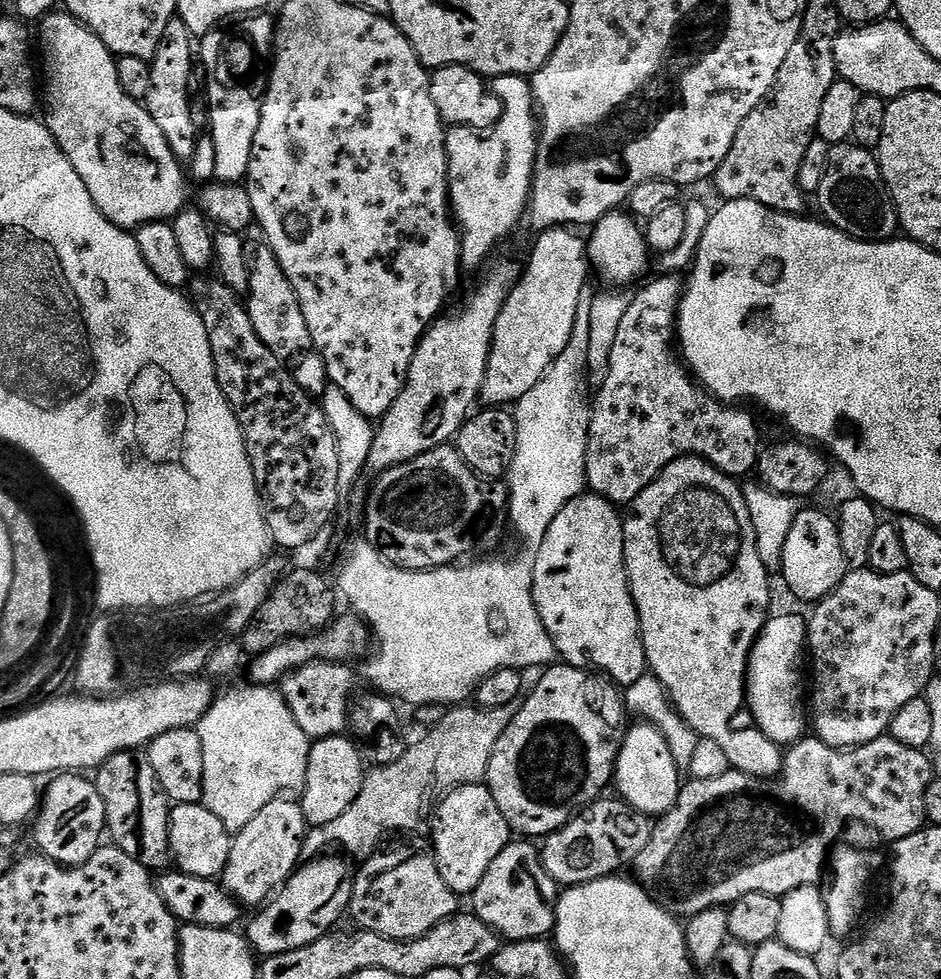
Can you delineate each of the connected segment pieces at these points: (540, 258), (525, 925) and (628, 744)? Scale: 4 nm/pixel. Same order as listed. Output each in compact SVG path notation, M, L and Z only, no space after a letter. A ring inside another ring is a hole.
M557 226L535 237L536 245L528 256L528 265L523 265L523 275L512 287L494 326L486 378L480 391L480 400L485 405L515 405L542 382L542 374L546 374L546 370L554 366L554 358L566 350L582 290L590 284L588 245L583 235L575 236L572 232L575 231L571 227Z
M510 842L498 858L486 870L486 878L478 886L478 890L470 897L471 907L482 922L486 922L496 932L499 932L505 941L514 940L539 940L547 937L556 926L556 902L558 899L558 885L552 881L550 874L546 874L544 864L540 860L540 848L532 842Z
M636 722L624 733L624 745L616 759L614 788L630 806L646 815L659 818L671 810L682 787L682 770L674 762L668 740L659 728L647 722Z

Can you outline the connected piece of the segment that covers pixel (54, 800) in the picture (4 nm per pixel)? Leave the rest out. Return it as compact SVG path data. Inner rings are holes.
M84 774L57 775L55 779L51 781L51 783L53 782L53 784L50 785L49 788L47 785L46 791L43 793L42 796L42 803L40 806L39 813L34 820L34 825L36 824L36 844L38 847L40 847L37 849L39 849L39 851L43 853L43 855L49 856L55 864L63 864L70 868L77 868L78 865L85 864L85 862L88 861L89 858L92 857L92 855L94 855L94 853L96 853L96 851L99 850L99 848L102 846L103 840L100 839L102 838L105 839L106 836L106 827L105 827L105 824L107 822L106 806L103 804L102 795L100 795L99 791L96 789L95 783L93 783L93 781L89 778L87 780L86 777L87 775Z

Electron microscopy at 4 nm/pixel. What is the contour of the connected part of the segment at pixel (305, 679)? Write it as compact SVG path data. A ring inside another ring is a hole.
M316 660L284 677L284 701L286 706L290 706L290 714L294 714L294 722L302 726L309 740L315 742L322 738L338 736L349 727L350 701L353 699L352 691L356 688L356 676L348 668L351 667L344 662Z

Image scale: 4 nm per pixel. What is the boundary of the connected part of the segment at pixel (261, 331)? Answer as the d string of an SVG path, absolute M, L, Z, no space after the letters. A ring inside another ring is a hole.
M253 226L248 229L246 236L251 244L248 250L250 286L246 293L250 322L254 322L258 338L262 338L265 346L287 366L294 382L298 382L298 386L312 396L323 397L324 389L330 384L328 367L314 346L314 338L310 338L310 326L306 326L306 314L302 314L298 294L294 294L294 286L290 286L290 278L286 278L274 250L268 247L264 231L259 226Z

